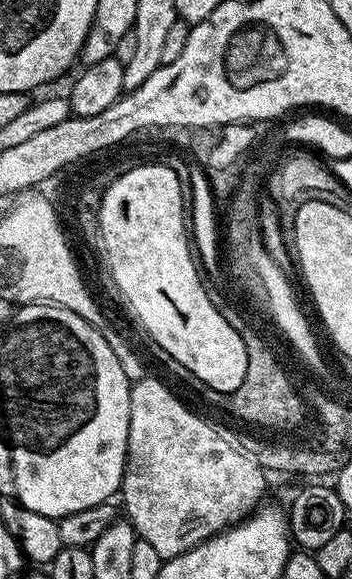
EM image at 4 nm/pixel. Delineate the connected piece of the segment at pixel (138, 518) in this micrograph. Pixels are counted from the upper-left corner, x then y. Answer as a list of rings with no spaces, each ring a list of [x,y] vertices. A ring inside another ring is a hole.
[[[144,377],[139,382],[132,382],[121,507],[135,528],[136,536],[149,541],[165,561],[185,554],[206,539],[220,535],[228,527],[248,518],[264,502],[267,479],[268,472],[257,465],[253,456],[248,455],[242,446],[235,444],[234,447],[213,424],[194,415],[161,380]]]

